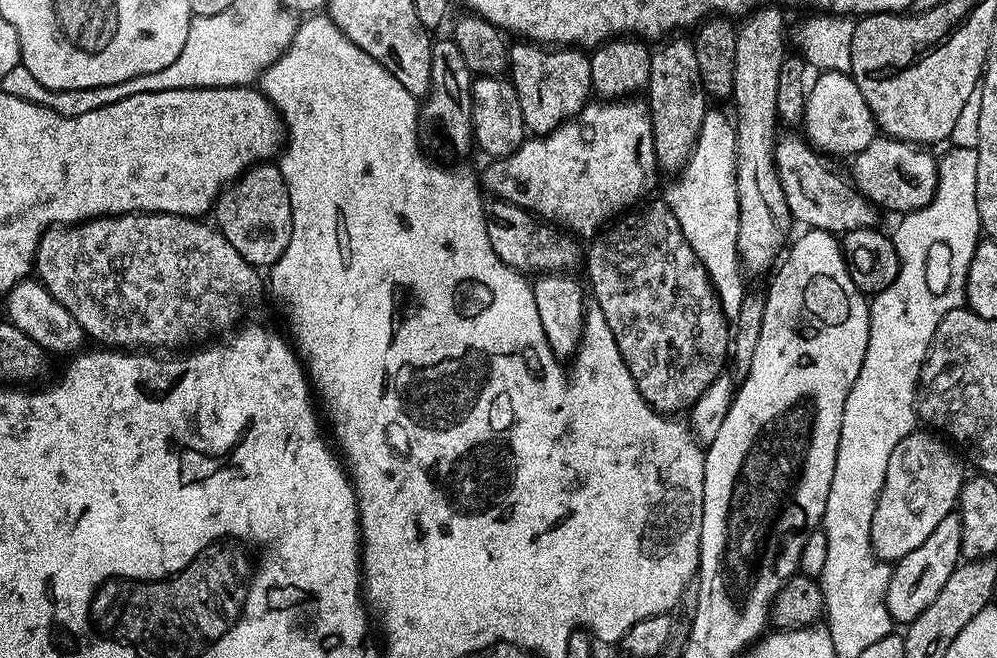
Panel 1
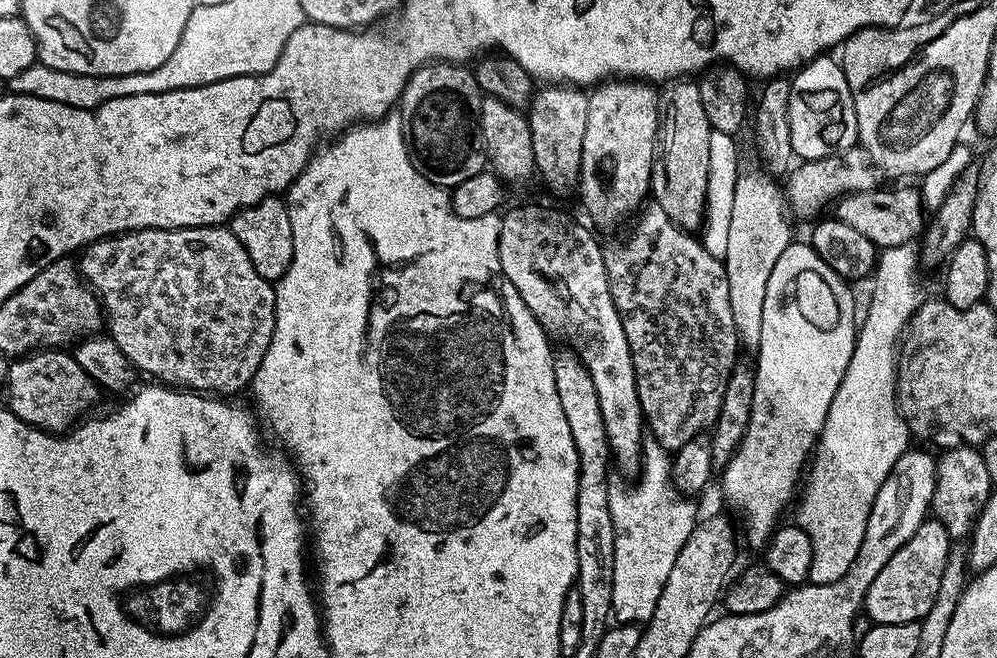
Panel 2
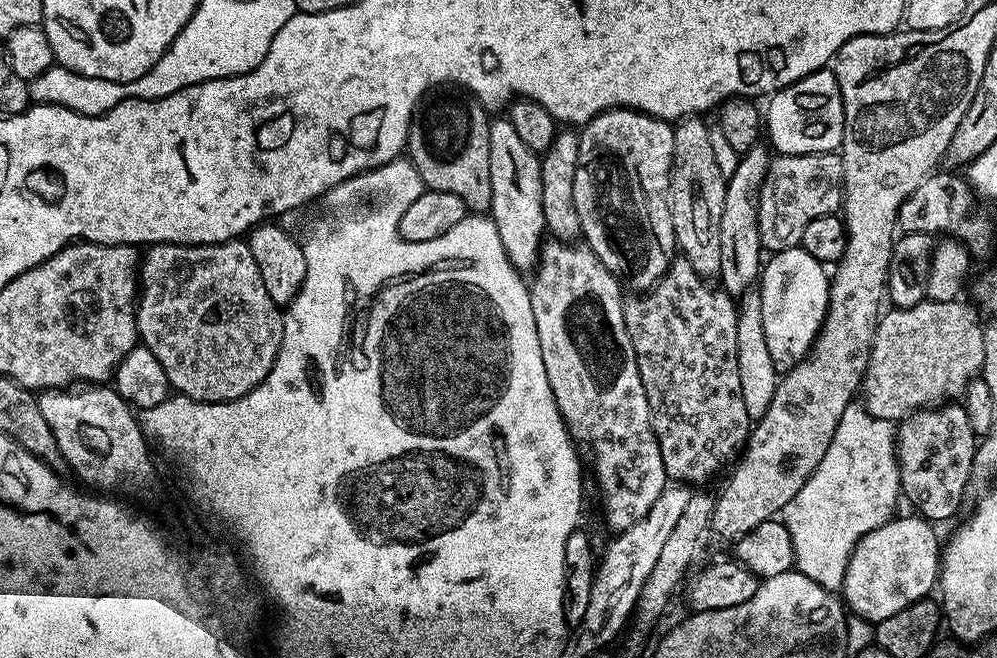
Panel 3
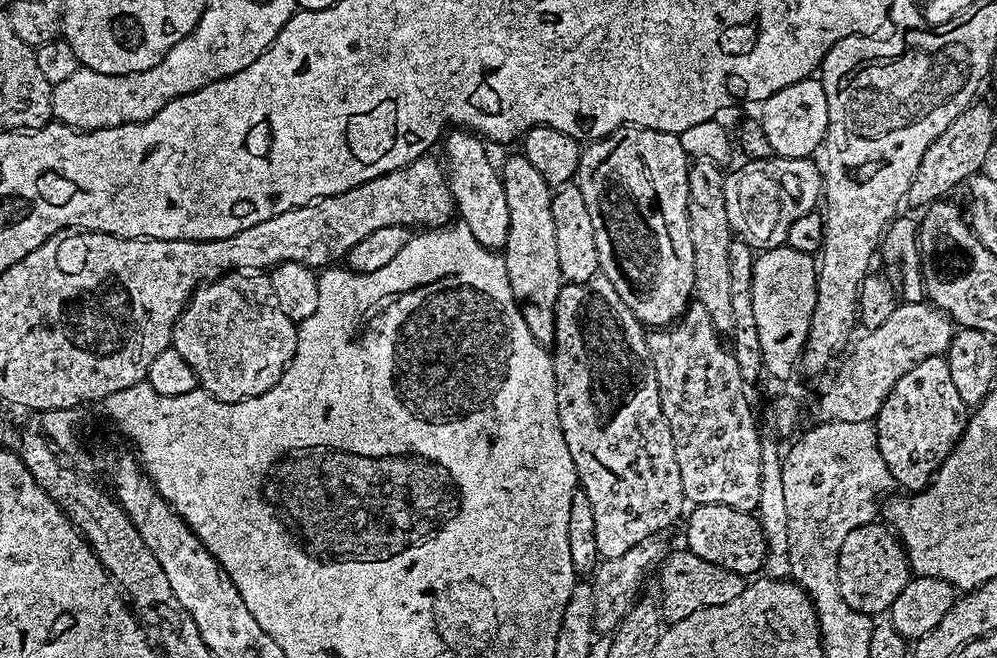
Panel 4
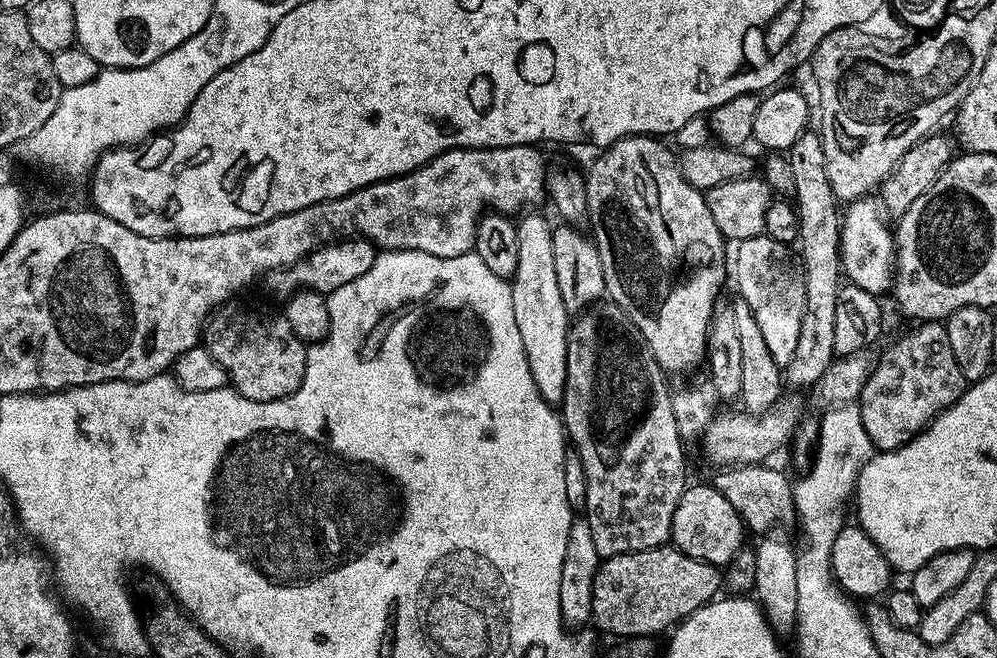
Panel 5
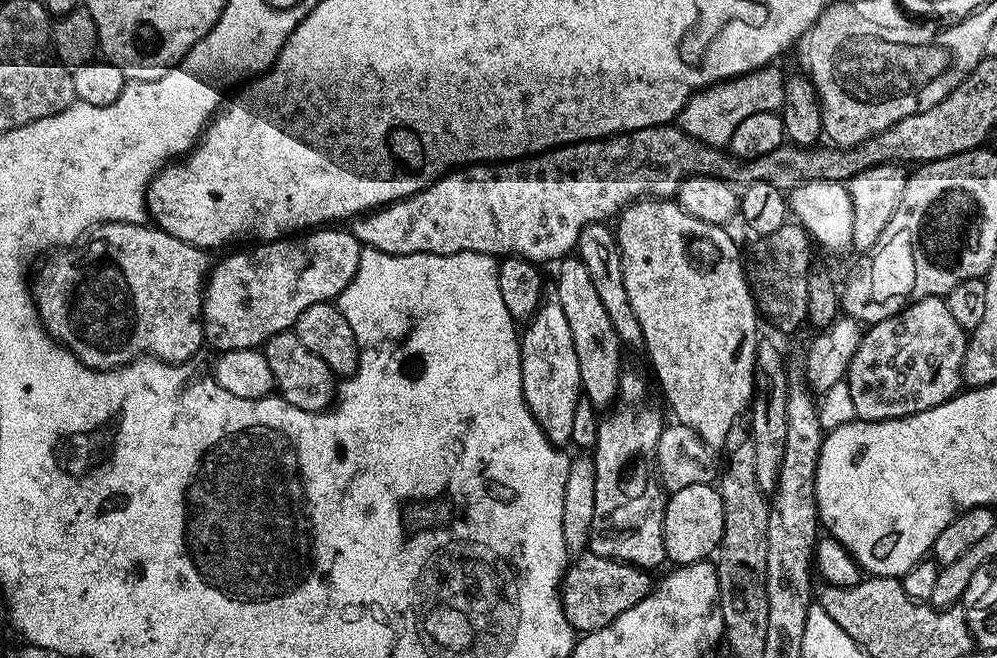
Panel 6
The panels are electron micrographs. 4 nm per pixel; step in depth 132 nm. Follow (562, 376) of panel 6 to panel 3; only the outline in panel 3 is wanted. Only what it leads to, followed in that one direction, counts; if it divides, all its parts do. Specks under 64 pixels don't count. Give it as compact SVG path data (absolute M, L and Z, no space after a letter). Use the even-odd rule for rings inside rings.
M500 118L500 120L493 119L491 121L488 133L490 134L490 190L492 191L492 207L490 209L490 218L496 224L498 230L498 238L502 240L502 250L506 252L506 258L512 267L520 274L531 273L535 269L540 258L540 245L542 237L545 235L546 229L544 226L544 215L542 214L542 178L540 177L540 156L530 149L522 142L522 138L518 138L518 134L514 130L514 126L507 118Z

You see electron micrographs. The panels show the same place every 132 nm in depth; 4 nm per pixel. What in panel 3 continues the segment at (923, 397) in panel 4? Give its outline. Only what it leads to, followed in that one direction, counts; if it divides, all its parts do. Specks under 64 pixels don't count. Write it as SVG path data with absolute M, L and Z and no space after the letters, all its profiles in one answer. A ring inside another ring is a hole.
M933 406L899 421L896 428L896 460L900 463L898 488L913 504L915 511L929 522L948 520L960 508L960 499L968 492L968 479L974 462L978 437L968 421L963 406Z

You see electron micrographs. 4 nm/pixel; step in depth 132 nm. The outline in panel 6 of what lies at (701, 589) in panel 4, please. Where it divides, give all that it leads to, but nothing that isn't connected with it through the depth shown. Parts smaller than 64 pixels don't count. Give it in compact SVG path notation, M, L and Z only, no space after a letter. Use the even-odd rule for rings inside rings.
M590 551L577 555L569 563L560 586L560 601L570 626L580 634L593 632L602 626L610 626L610 622L614 622L614 618L618 618L618 614L626 614L626 610L630 610L630 606L638 606L638 602L642 602L642 598L646 598L646 594L652 591L654 580L648 576L651 575L636 564L602 558Z

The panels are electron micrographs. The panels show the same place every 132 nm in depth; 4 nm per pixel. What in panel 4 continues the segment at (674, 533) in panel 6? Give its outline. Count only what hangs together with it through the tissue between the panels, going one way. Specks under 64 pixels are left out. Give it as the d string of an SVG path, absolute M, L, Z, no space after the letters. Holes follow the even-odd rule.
M697 504L691 511L687 513L688 525L684 528L687 551L706 558L706 562L714 562L714 566L726 566L726 570L734 570L734 574L745 578L755 577L763 569L767 540L753 513L717 504Z

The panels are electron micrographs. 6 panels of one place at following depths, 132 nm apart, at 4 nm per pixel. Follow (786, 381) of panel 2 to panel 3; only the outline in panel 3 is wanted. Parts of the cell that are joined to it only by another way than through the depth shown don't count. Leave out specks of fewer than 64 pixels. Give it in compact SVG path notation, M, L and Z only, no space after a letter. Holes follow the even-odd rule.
M802 247L791 248L767 257L758 277L758 291L762 302L762 330L766 330L766 346L770 346L770 358L777 366L793 366L807 356L820 332L828 309L829 273L825 265L818 263Z

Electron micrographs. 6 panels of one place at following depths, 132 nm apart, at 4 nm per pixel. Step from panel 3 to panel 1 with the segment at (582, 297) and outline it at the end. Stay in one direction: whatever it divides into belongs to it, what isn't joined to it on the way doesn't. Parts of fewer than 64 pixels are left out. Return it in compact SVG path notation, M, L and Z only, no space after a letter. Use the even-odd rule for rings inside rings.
M493 199L486 208L486 230L494 254L521 274L564 272L581 267L582 248L567 231L537 218L533 213L505 200Z

